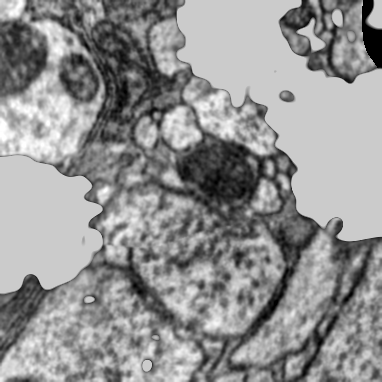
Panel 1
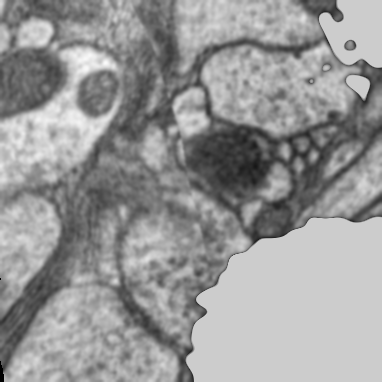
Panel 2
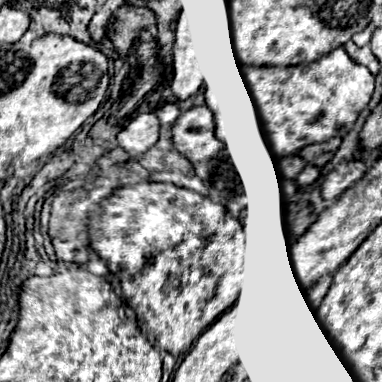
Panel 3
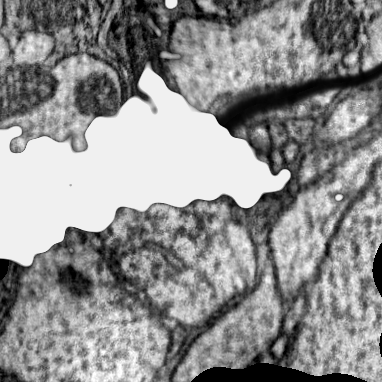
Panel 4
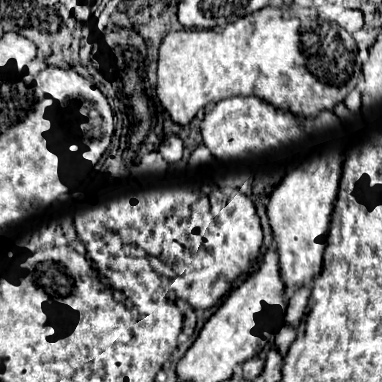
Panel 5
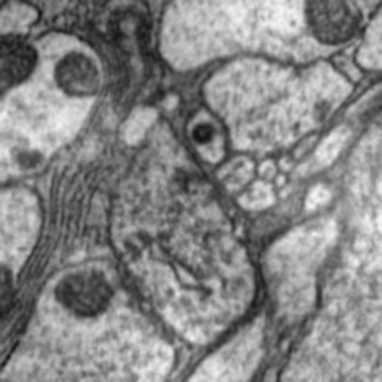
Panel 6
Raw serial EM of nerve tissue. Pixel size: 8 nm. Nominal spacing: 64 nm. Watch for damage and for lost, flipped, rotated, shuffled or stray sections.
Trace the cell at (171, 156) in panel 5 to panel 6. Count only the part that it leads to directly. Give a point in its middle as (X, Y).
(170, 101)

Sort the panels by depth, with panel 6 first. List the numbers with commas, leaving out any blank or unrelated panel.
6, 5, 4, 3, 2, 1

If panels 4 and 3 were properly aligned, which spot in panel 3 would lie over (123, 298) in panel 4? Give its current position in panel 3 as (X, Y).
(127, 328)

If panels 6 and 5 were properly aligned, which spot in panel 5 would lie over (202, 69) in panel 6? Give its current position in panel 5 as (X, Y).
(197, 111)

